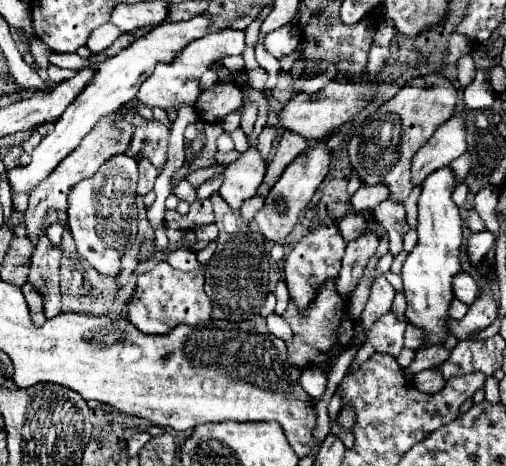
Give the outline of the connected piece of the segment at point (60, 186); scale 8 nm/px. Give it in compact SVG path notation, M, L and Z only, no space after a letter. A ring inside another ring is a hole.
M107 115L101 117L97 121L97 125L93 127L93 131L89 135L85 135L85 139L77 145L77 151L71 151L61 163L59 167L49 175L49 179L41 181L41 185L29 195L29 207L25 211L25 225L27 225L27 239L37 245L39 243L39 233L45 231L45 221L49 217L49 211L67 211L67 197L73 185L77 185L83 179L89 179L97 173L97 169L103 165L103 161L107 161L109 157L117 155L117 153L125 153L133 135L133 119L131 117L115 117L115 115Z

